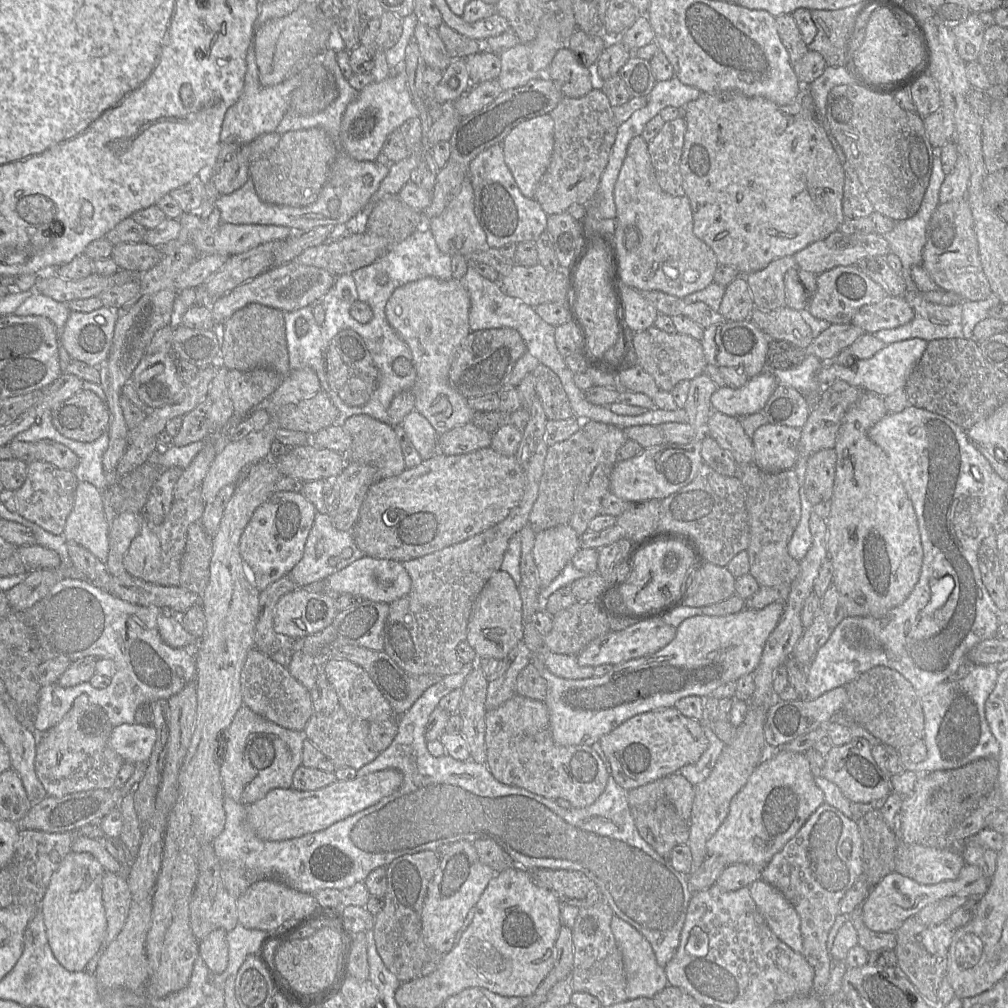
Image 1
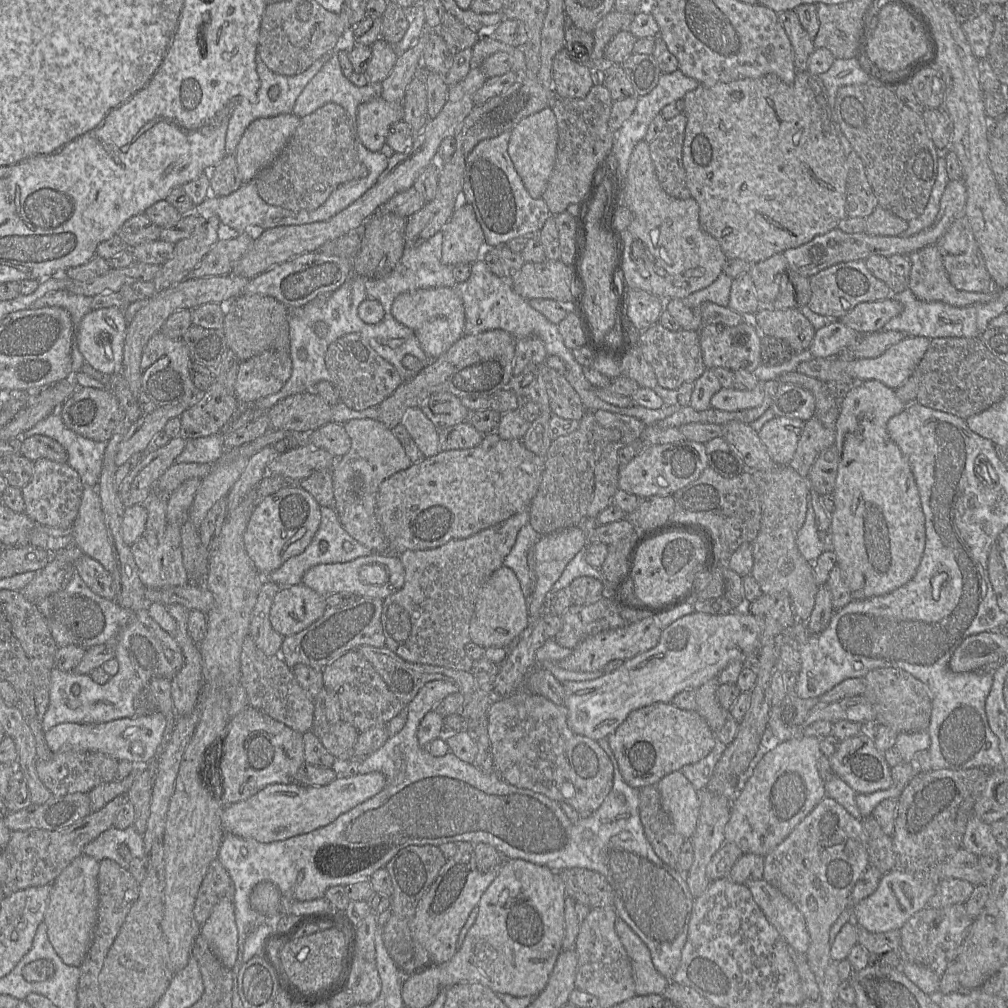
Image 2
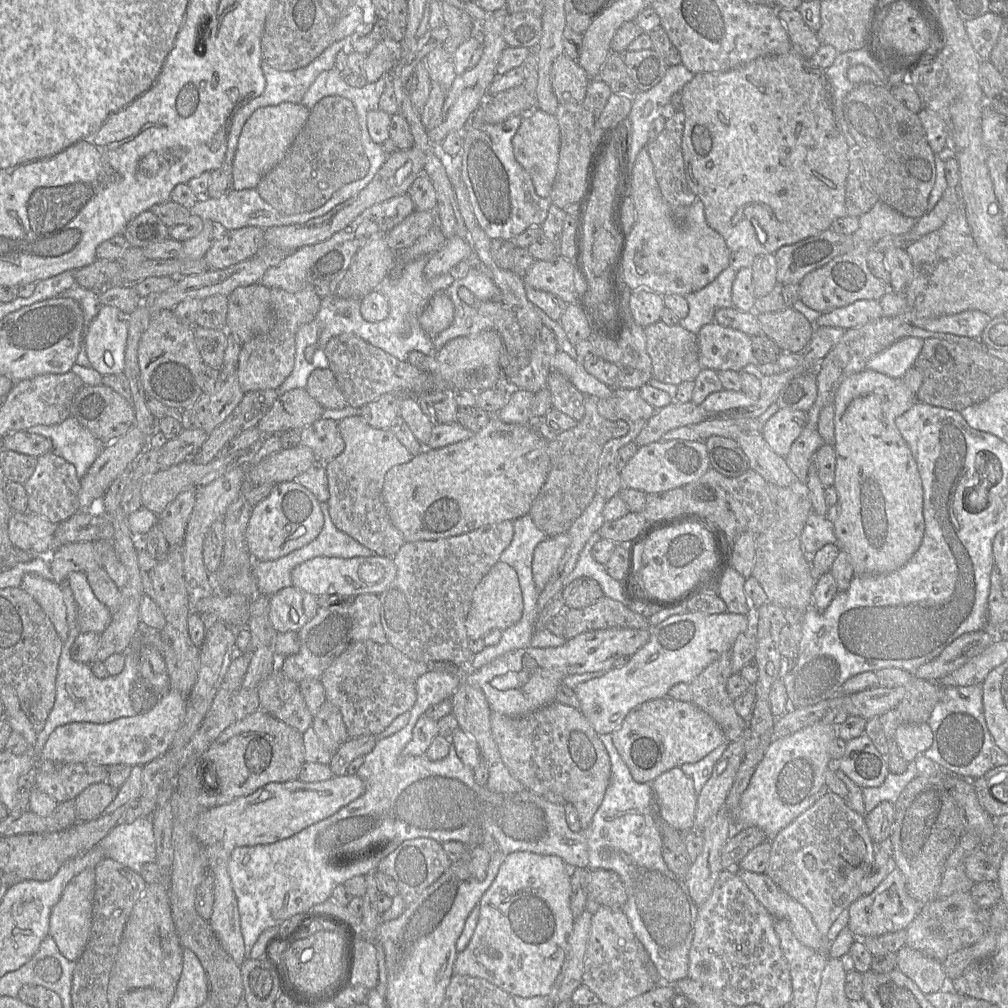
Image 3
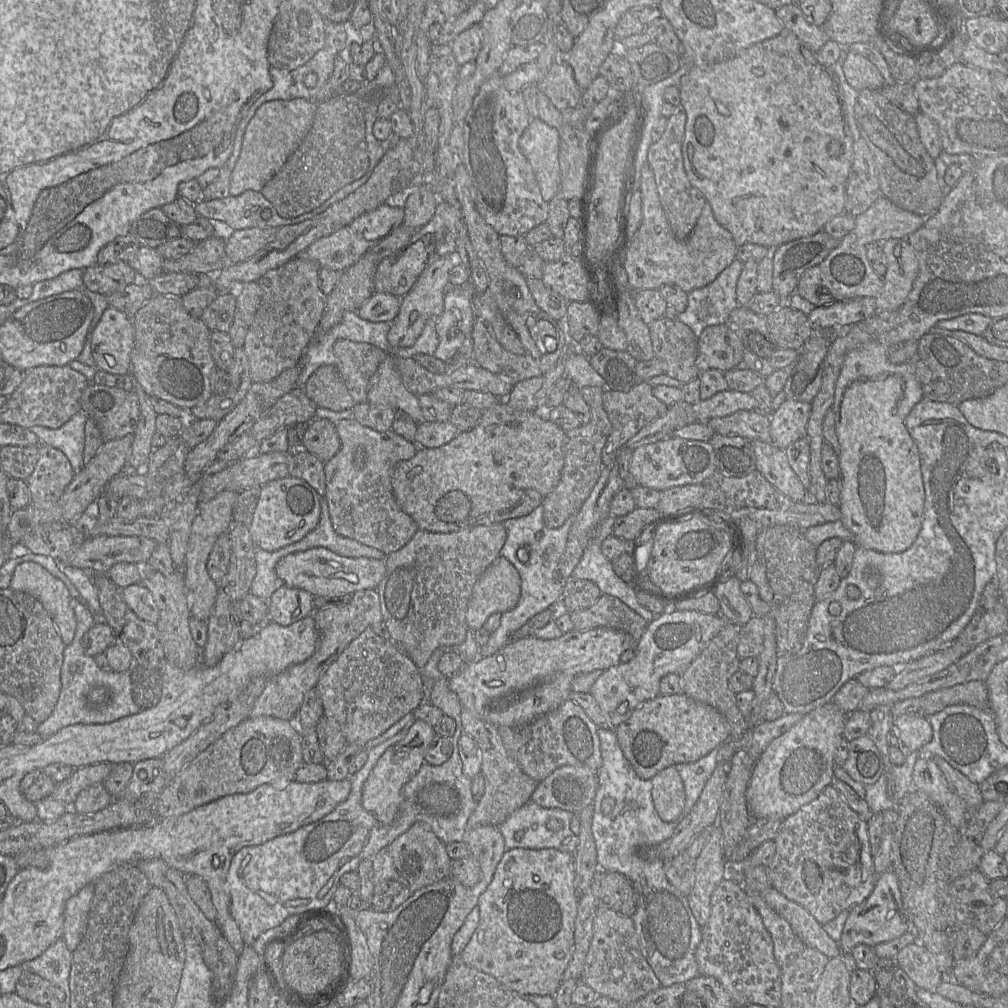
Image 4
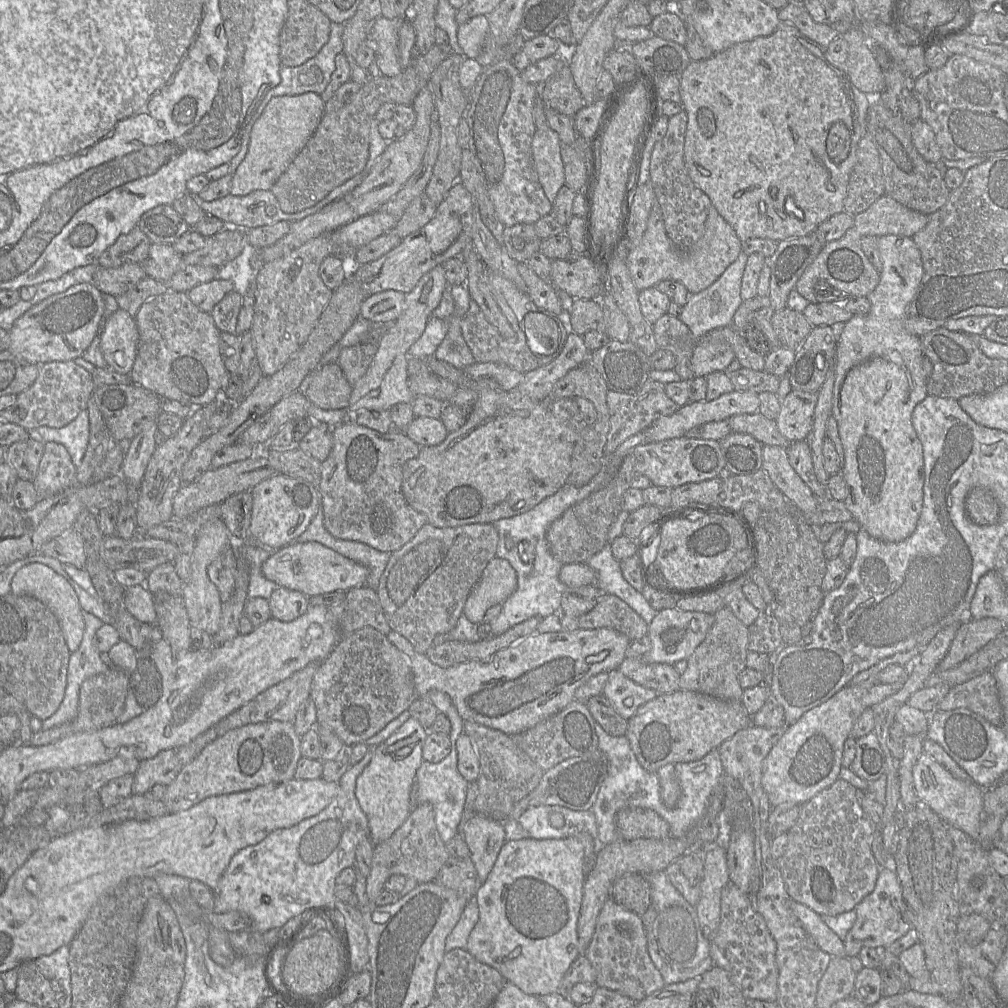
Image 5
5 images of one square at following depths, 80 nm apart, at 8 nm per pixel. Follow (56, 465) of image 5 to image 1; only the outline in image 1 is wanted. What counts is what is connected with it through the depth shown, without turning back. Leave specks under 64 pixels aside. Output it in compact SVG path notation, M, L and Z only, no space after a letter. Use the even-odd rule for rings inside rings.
M34 460L28 463L23 485L15 490L17 513L54 535L62 535L67 517L72 511L79 481L73 470L60 469L51 463Z

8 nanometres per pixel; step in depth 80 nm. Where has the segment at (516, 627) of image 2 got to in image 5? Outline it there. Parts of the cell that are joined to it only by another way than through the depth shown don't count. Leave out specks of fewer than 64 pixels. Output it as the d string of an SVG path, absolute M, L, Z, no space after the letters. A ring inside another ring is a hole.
M494 557L485 567L481 578L471 590L463 609L463 614L475 624L483 622L486 611L496 605L503 604L517 588L517 574L506 559Z

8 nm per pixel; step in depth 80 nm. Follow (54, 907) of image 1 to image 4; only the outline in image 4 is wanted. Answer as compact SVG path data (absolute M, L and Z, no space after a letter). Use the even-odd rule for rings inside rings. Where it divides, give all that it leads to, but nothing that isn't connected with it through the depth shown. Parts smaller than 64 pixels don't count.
M94 883L87 884L65 903L62 938L71 952L84 935L94 892Z

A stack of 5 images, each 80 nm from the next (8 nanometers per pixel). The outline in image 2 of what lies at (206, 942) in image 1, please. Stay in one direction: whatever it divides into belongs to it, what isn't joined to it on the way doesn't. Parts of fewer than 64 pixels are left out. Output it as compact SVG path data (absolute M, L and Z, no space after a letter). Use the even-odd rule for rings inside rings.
M223 898L201 926L201 935L224 966L232 969L238 958L238 930L233 900Z

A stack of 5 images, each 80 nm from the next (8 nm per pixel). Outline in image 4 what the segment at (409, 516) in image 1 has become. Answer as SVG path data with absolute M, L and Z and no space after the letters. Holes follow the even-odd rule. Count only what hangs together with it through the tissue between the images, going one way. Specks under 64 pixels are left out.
M501 399L492 407L482 412L479 424L471 430L460 432L450 442L438 448L418 448L416 455L396 464L391 472L391 484L399 507L408 514L418 525L420 530L447 533L472 526L504 522L507 519L519 518L532 512L558 484L564 466L565 431L548 420L538 411L515 410Z

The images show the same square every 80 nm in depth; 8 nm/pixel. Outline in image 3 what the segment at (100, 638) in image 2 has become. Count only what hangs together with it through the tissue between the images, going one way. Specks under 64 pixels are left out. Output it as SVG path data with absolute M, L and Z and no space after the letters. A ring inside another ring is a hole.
M71 572L67 584L78 607L77 624L80 633L103 633L109 626L113 613L94 595L85 572ZM140 622L139 631L125 654L125 666L121 673L109 675L106 678L97 678L88 663L76 662L71 658L70 649L76 639L74 628L71 628L67 639L63 642L62 652L58 662L56 676L56 698L54 706L46 720L45 726L36 736L36 743L32 752L37 755L38 751L45 745L50 734L60 726L73 722L88 722L94 724L105 724L122 717L137 715L130 699L130 690L133 683L140 676L139 647L141 644L152 645L162 653L162 642L158 630L146 627Z

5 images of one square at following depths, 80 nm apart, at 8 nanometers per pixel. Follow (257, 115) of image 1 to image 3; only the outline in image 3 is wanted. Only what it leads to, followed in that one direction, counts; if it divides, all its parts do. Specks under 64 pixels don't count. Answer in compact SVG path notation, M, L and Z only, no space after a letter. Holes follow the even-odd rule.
M346 37L343 40L334 42L309 65L292 71L277 70L262 60L261 67L266 80L265 90L260 96L241 107L234 115L229 131L225 162L233 163L243 126L257 109L266 106L278 105L283 102L301 103L303 96L308 91L318 75L323 71L330 70L335 66L337 53L343 49L349 55L350 39L351 37Z

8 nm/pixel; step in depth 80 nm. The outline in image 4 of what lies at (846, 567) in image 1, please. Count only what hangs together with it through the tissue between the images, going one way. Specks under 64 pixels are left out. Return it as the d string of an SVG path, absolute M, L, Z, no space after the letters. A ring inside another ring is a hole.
M871 340L847 354L836 381L832 410L835 414L835 430L840 447L838 454L839 475L837 478L840 483L840 502L838 504L841 511L840 520L852 532L853 542L857 546L882 553L899 553L907 550L913 544L922 525L925 492L920 467L920 456L918 448L906 428L905 418L924 396L922 385L915 376L915 361L893 364L888 359L888 351L888 347L885 347L876 340Z

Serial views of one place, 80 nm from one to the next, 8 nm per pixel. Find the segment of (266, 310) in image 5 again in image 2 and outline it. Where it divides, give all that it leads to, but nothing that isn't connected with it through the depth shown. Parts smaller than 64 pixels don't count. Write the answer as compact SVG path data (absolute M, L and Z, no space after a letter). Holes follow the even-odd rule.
M263 351L239 362L234 395L241 405L251 405L277 393L291 372L292 360L288 351Z

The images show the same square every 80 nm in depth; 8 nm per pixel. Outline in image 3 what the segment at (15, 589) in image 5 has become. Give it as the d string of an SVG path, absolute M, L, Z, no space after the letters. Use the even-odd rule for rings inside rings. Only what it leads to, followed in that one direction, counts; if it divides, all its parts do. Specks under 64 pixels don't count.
M28 573L23 576L20 588L31 595L40 605L64 642L70 629L61 585L37 574Z

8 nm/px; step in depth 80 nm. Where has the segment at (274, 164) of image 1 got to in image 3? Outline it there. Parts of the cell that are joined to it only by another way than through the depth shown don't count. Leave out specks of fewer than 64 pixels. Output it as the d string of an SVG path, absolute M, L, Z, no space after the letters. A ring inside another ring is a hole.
M328 96L321 99L311 109L305 126L295 138L283 160L261 178L256 190L280 213L300 214L320 208L344 185L364 178L368 170L369 160L361 142L361 130L354 104L341 96Z

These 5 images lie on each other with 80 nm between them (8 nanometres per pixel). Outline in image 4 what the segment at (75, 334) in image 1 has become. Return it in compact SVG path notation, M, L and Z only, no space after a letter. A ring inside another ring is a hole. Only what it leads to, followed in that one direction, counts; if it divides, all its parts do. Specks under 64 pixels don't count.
M109 306L91 336L91 351L97 367L112 374L129 374L133 347L132 318Z

